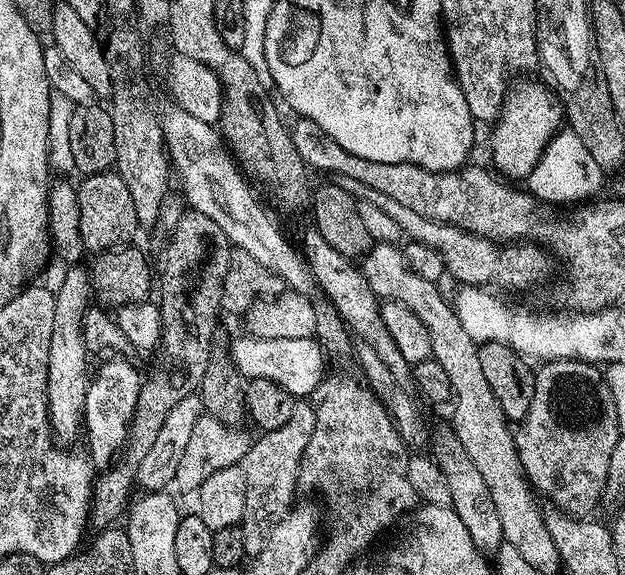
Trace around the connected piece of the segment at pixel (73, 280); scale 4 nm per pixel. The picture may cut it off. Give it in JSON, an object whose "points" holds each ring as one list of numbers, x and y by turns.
{"points":[[72,266,67,271,64,281,54,288,54,330,50,334,48,347,48,427,52,430,53,441,60,446,72,446,79,436,81,439,84,403,90,379,90,353,83,341,83,318,93,299,90,272,84,266]]}

